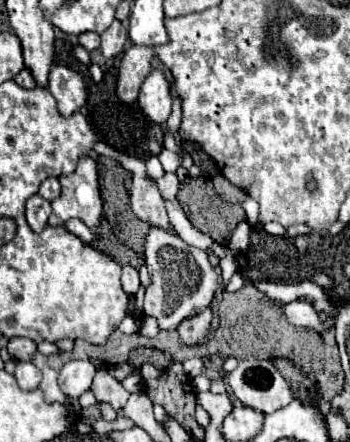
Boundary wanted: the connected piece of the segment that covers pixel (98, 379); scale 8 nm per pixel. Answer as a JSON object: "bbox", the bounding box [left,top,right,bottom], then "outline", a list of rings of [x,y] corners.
{"bbox":[92,369,130,411],"outline":[[[98,369],[94,375],[92,393],[98,403],[108,403],[114,407],[114,411],[120,411],[130,397],[130,393],[122,387],[122,383],[116,381],[112,375],[108,375],[108,371],[104,369]]]}

